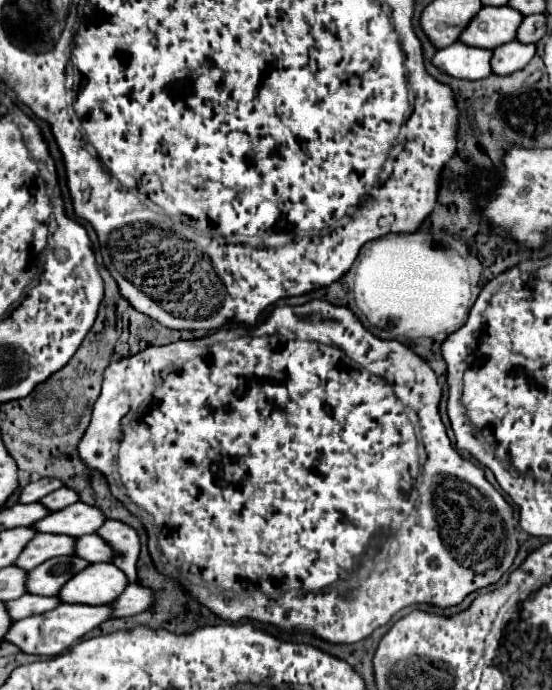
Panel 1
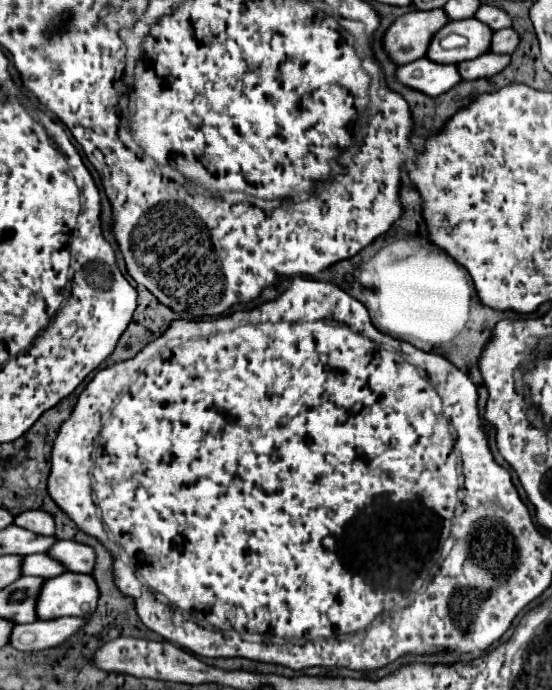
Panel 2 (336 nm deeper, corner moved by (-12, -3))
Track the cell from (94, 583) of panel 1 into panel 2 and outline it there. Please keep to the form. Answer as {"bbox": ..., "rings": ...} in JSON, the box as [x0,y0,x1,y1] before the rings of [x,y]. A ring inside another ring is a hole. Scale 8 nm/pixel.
{"bbox":[36,572,98,620],"rings":[[[64,572],[52,580],[44,580],[36,608],[38,620],[62,616],[88,618],[98,604],[98,588],[90,574]]]}

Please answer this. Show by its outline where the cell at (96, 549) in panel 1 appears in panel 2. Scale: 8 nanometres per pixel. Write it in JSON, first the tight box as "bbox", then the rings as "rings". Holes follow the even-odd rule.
{"bbox":[20,554,66,580],"rings":[[[32,554],[32,556],[24,556],[22,564],[20,564],[22,576],[40,576],[44,580],[60,576],[62,572],[66,572],[56,560],[52,560],[48,554]]]}

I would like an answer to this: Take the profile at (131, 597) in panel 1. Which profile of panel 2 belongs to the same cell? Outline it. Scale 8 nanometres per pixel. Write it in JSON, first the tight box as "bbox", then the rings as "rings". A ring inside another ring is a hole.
{"bbox":[10,618,84,650],"rings":[[[56,618],[56,620],[36,620],[32,624],[20,624],[12,628],[10,646],[16,650],[46,650],[62,644],[70,638],[80,626],[84,626],[84,618]]]}

